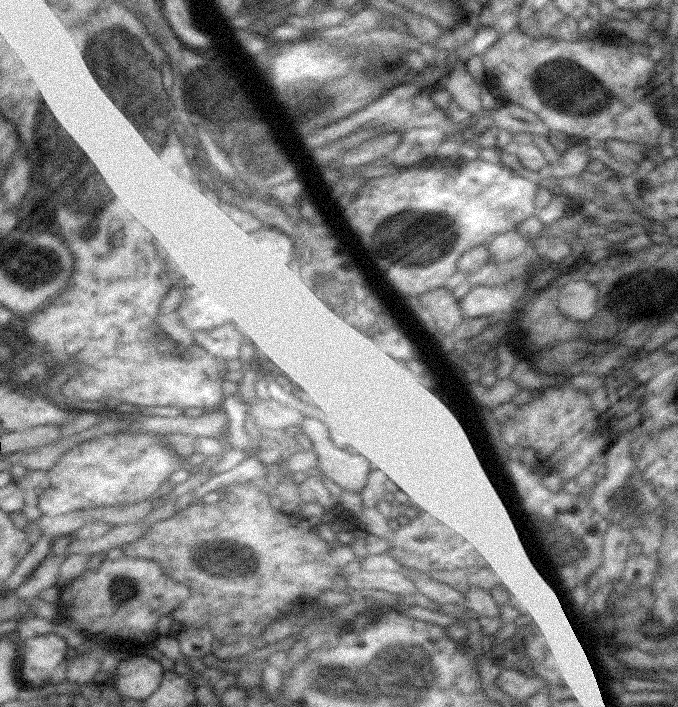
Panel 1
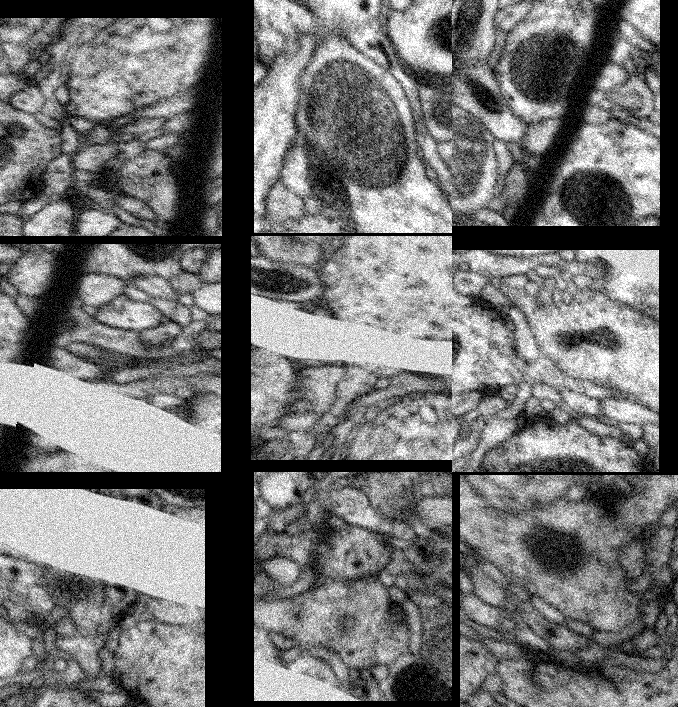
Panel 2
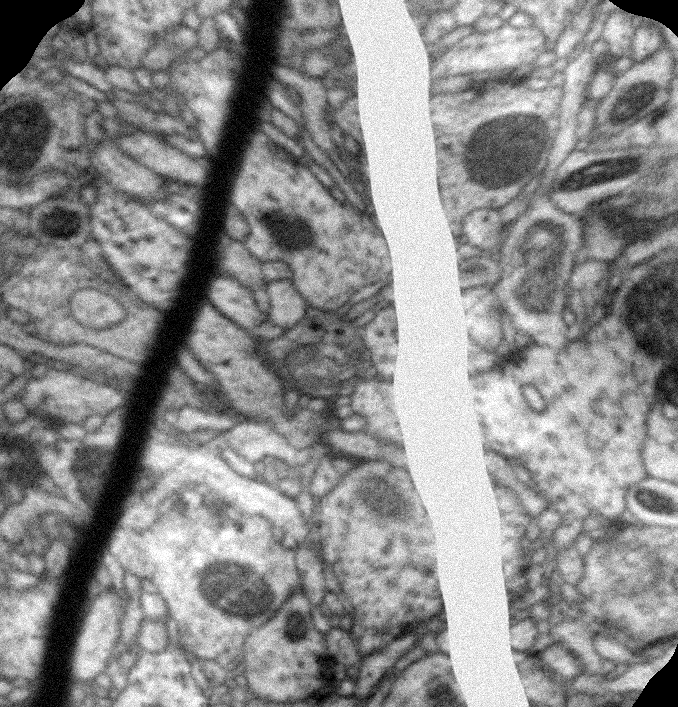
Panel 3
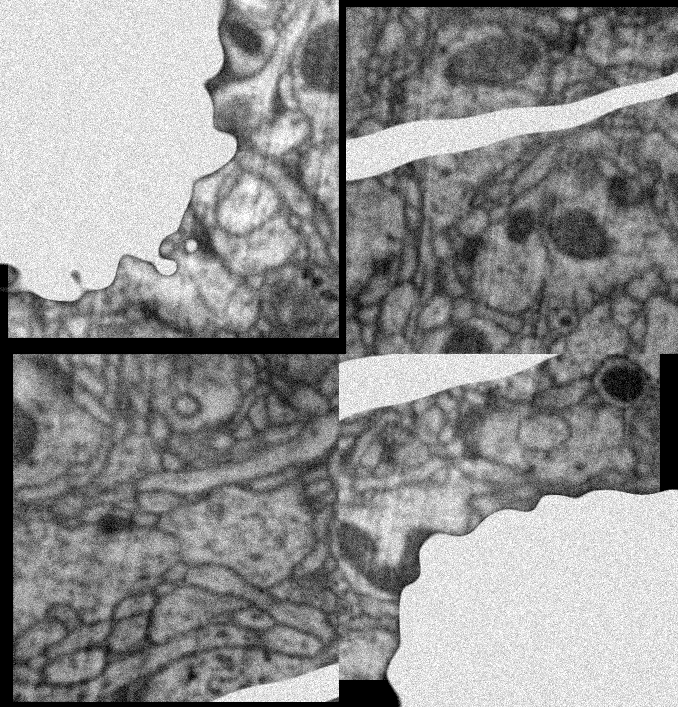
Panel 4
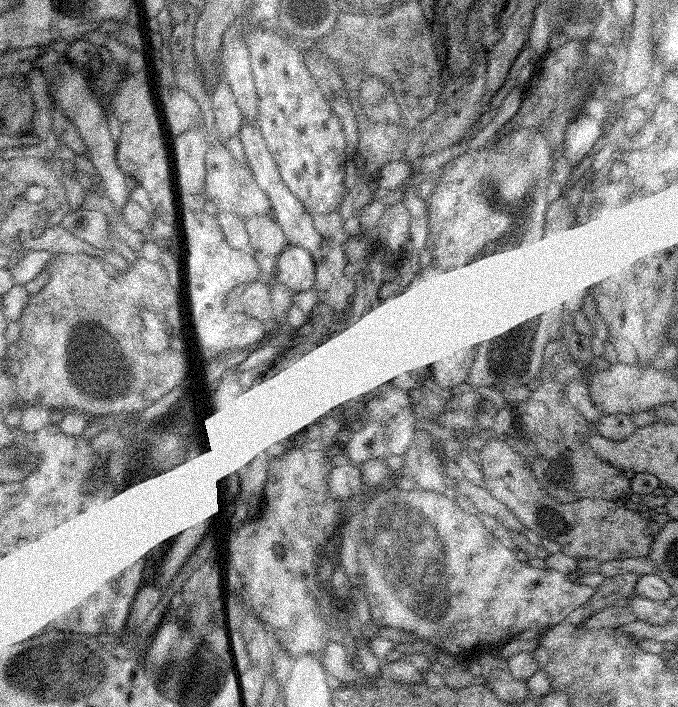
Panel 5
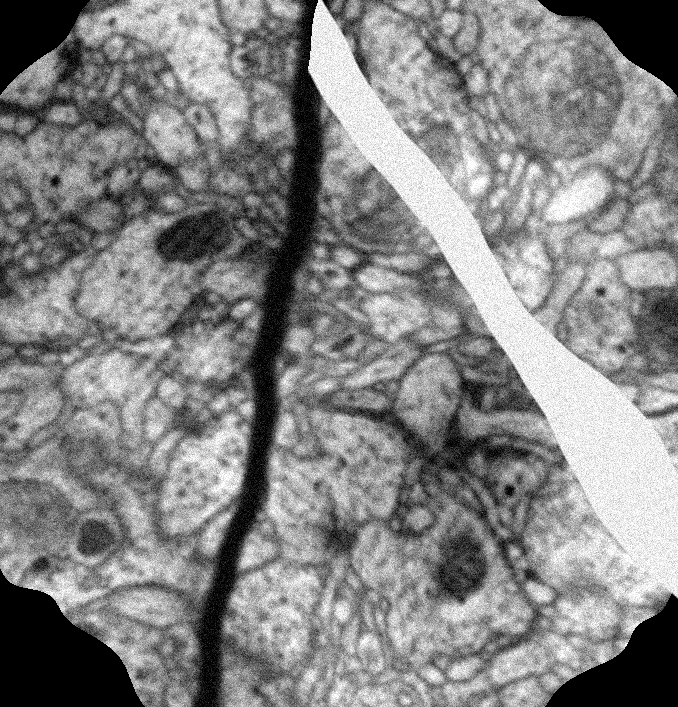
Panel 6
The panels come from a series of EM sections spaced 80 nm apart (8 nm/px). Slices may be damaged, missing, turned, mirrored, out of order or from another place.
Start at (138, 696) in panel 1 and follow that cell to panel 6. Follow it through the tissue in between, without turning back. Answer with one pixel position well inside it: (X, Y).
(241, 10)

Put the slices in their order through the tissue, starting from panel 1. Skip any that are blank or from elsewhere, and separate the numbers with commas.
1, 2, 3, 4, 5, 6

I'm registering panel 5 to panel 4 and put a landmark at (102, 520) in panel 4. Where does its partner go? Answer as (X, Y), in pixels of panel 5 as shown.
(167, 260)

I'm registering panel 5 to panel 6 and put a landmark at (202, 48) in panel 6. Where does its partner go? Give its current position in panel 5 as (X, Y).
(675, 460)

